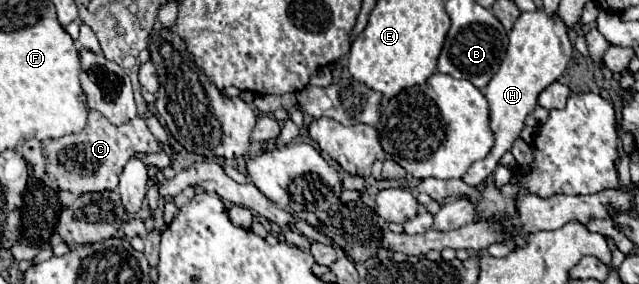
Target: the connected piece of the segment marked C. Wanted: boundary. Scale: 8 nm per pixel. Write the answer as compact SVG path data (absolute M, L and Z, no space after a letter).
M98 111L88 113L88 123L80 133L66 135L62 139L46 139L42 143L44 143L44 159L46 159L46 179L54 183L58 189L68 191L72 195L114 191L118 187L118 179L128 159L136 155L164 151L164 143L160 143L150 133L150 129L146 127L140 115L116 127L108 119L104 119L104 115L100 115Z

